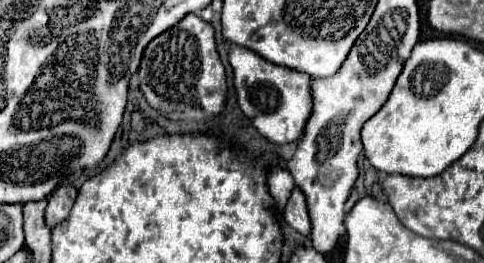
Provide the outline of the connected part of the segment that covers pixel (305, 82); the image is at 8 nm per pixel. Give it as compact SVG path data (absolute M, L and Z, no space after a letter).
M239 45L231 47L229 63L235 75L235 91L239 107L251 119L253 127L267 141L277 145L299 141L305 121L311 113L311 93L309 93L311 77L301 71L291 71L287 67L267 63L263 57Z

